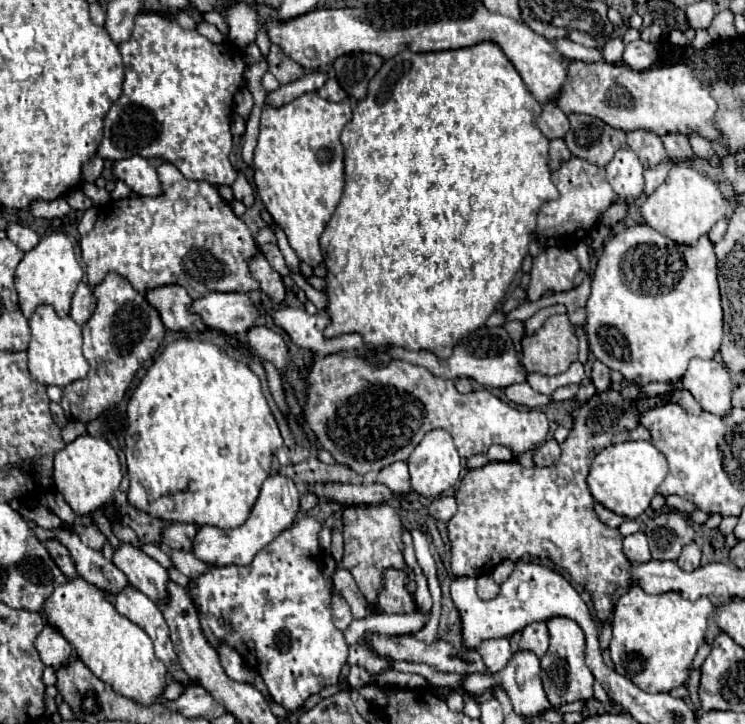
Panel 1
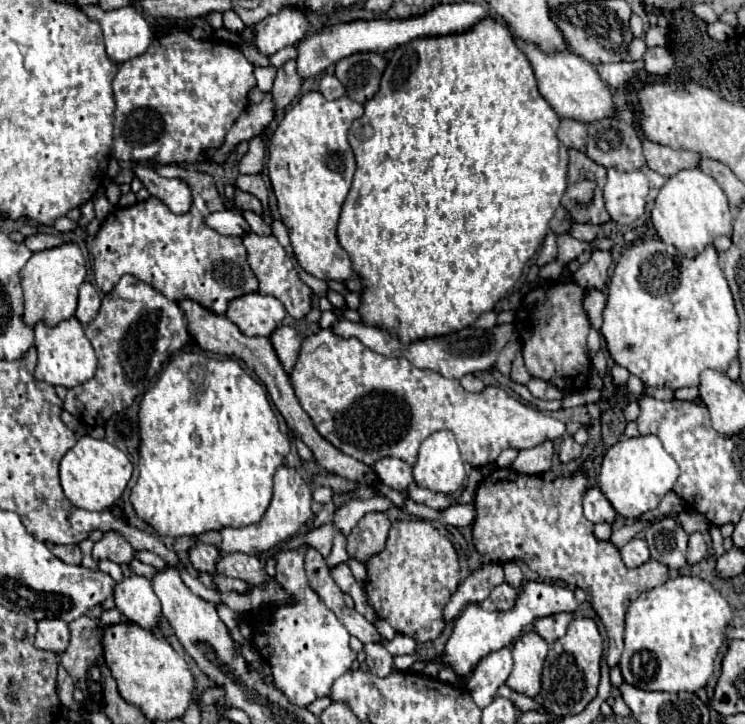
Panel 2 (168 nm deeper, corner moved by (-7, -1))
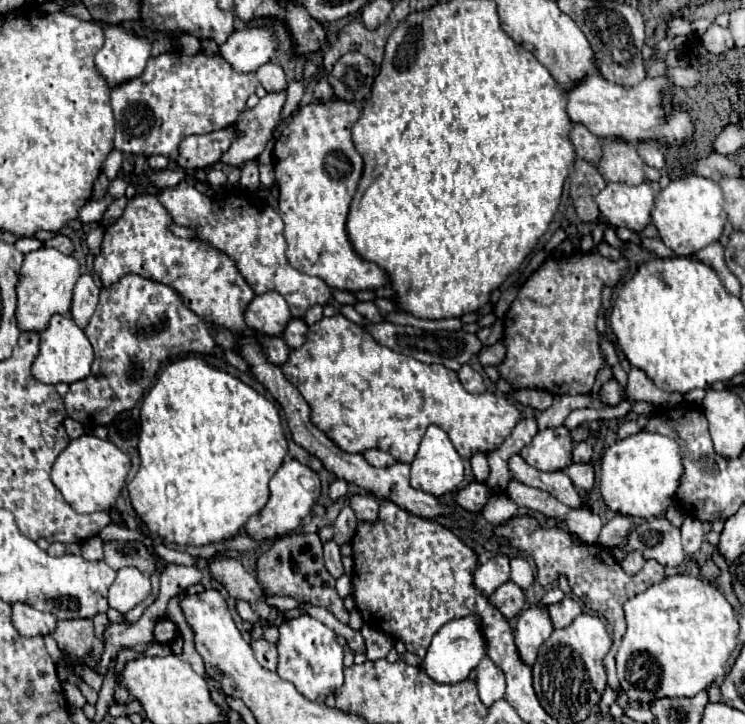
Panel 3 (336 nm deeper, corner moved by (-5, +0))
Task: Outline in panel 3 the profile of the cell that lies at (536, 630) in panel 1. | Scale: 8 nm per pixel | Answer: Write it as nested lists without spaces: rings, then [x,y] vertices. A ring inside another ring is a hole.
[[[566,596],[558,604],[550,604],[548,606],[548,614],[550,614],[550,620],[552,620],[554,628],[566,628],[580,612],[582,610],[580,610],[578,602],[574,602],[570,596]]]

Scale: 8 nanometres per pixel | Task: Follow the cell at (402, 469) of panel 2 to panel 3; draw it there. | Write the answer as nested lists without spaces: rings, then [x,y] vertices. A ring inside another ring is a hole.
[[[368,450],[368,452],[364,454],[364,458],[366,458],[372,466],[376,466],[376,468],[386,468],[386,466],[394,466],[394,464],[396,464],[396,460],[392,458],[392,454],[382,452],[382,450]]]

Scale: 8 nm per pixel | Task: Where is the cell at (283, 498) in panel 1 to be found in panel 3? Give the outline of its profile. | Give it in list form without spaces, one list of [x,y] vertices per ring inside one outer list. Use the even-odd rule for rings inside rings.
[[[286,460],[270,480],[270,500],[268,500],[268,504],[256,516],[252,516],[244,524],[242,530],[252,540],[278,538],[278,536],[284,536],[284,534],[296,530],[300,526],[300,522],[310,514],[310,510],[312,510],[312,506],[316,502],[314,500],[316,492],[320,492],[320,482],[316,478],[316,472],[312,472],[308,466],[300,464],[298,460]]]

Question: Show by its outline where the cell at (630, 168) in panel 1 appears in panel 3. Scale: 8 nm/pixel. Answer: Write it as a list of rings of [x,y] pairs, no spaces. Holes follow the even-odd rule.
[[[610,182],[596,196],[596,204],[602,216],[612,226],[642,232],[650,222],[654,192],[648,182],[642,182],[638,186],[630,186],[624,182],[618,182],[618,184]]]

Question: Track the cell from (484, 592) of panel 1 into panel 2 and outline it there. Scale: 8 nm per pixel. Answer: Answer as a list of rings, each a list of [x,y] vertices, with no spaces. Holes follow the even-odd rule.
[[[502,583],[502,585],[494,587],[492,593],[488,595],[488,599],[484,599],[480,605],[486,611],[510,611],[516,603],[516,597],[518,597],[518,589],[514,589],[508,583]]]

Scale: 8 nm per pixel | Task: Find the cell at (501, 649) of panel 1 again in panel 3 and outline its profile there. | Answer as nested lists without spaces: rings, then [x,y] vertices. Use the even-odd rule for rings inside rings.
[[[486,656],[476,668],[476,688],[478,696],[486,706],[492,706],[496,700],[504,698],[506,692],[506,678],[498,666]]]

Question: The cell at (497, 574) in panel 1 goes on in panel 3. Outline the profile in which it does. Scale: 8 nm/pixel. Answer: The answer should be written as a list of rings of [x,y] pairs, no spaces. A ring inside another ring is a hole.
[[[522,558],[510,560],[510,580],[514,584],[518,584],[522,590],[526,590],[534,582],[534,574],[532,574],[530,564]]]

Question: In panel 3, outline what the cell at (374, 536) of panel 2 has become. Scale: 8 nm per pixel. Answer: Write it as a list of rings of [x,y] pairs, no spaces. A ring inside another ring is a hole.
[[[356,494],[350,498],[350,506],[352,510],[356,512],[356,518],[358,522],[370,522],[374,524],[378,520],[378,502],[368,496],[368,494]]]

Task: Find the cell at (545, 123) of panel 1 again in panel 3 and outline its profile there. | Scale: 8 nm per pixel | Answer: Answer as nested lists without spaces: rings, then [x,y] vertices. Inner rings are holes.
[[[574,124],[570,130],[570,142],[576,148],[576,156],[586,162],[600,160],[600,138],[594,136],[584,124]]]

